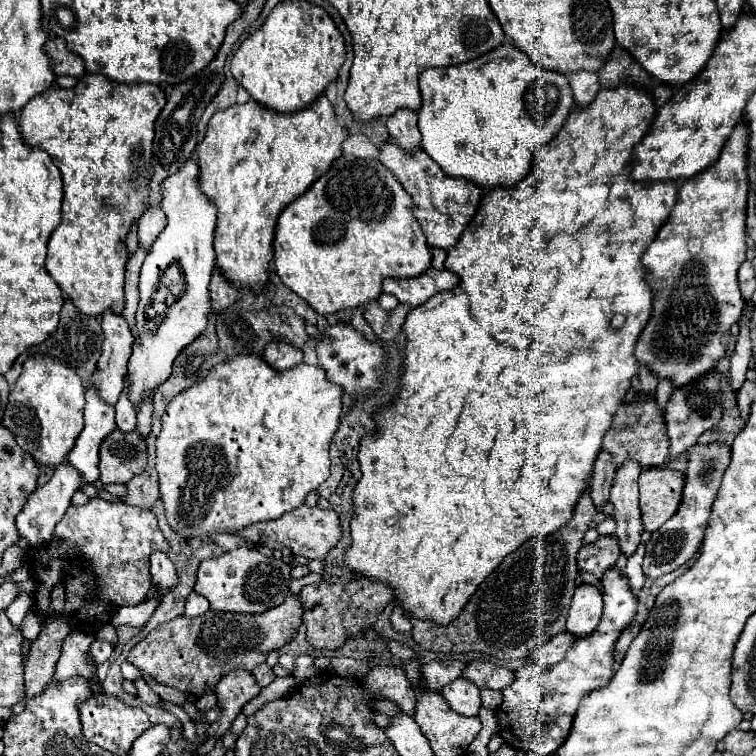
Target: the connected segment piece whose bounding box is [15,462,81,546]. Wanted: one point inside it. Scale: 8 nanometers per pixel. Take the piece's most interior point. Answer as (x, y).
(37, 522)

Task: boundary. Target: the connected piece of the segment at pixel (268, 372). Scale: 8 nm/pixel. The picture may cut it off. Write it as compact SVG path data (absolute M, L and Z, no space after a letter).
M243 354L239 358L231 358L231 360L215 366L215 370L211 370L211 374L207 378L203 378L203 382L197 382L195 386L189 386L187 390L183 390L183 394L177 394L167 404L167 412L161 418L163 430L157 436L157 466L155 466L155 470L159 474L161 500L165 504L165 512L167 512L167 520L169 520L171 528L177 530L183 538L207 536L211 532L231 532L231 530L239 530L253 522L275 520L279 516L283 516L285 512L301 506L305 502L305 496L311 490L317 490L319 484L329 478L329 444L331 444L331 436L339 428L339 416L341 416L341 388L331 384L319 366L309 366L309 364L301 362L301 364L293 366L291 370L281 372L281 370L273 370L271 366L267 366L267 362L261 356L255 358L255 354Z

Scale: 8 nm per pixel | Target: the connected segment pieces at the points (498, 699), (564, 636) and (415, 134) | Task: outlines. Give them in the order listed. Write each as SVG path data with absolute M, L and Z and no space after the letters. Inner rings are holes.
M481 690L481 700L485 708L499 708L499 704L503 702L503 694L501 690Z
M565 630L565 632L557 634L555 638L547 640L541 648L537 648L537 650L533 652L531 660L533 660L533 664L537 664L541 670L547 670L547 668L553 666L555 662L563 660L563 656L565 656L567 650L573 646L573 642L575 642L575 638L571 638L571 634L567 634L567 630Z
M407 108L397 110L393 116L387 118L387 128L391 138L403 148L403 150L415 150L421 146L421 134L417 130L417 112L411 112Z

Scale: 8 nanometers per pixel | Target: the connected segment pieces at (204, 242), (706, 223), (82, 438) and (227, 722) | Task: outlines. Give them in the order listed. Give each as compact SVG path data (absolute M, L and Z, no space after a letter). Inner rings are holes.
M187 160L171 178L163 180L163 198L159 208L167 216L167 226L155 238L139 276L139 308L137 308L137 330L141 336L139 344L133 344L133 354L129 360L129 376L131 376L131 402L137 402L147 394L153 392L163 380L171 374L171 364L175 356L191 344L207 326L207 316L211 312L211 296L209 296L209 280L215 266L215 250L213 250L213 230L217 220L217 206L199 190L199 166L195 160Z
M743 118L729 140L725 142L719 158L707 168L681 184L677 204L671 216L661 226L655 242L643 254L643 266L653 272L653 314L639 336L635 358L639 366L649 366L659 378L671 378L675 388L685 386L701 374L715 368L715 362L725 356L731 326L743 312L743 296L737 286L737 270L745 262L745 212L747 212L747 136L749 126Z
M91 386L87 388L85 398L85 426L67 458L71 466L83 474L85 484L91 484L99 478L99 444L111 430L115 430L115 406L107 406Z
M235 670L231 674L225 674L217 684L217 696L225 712L215 724L209 726L207 738L215 738L215 736L221 738L225 730L231 726L233 718L241 712L241 708L259 692L261 692L261 686L255 682L253 674L247 674L247 670Z

